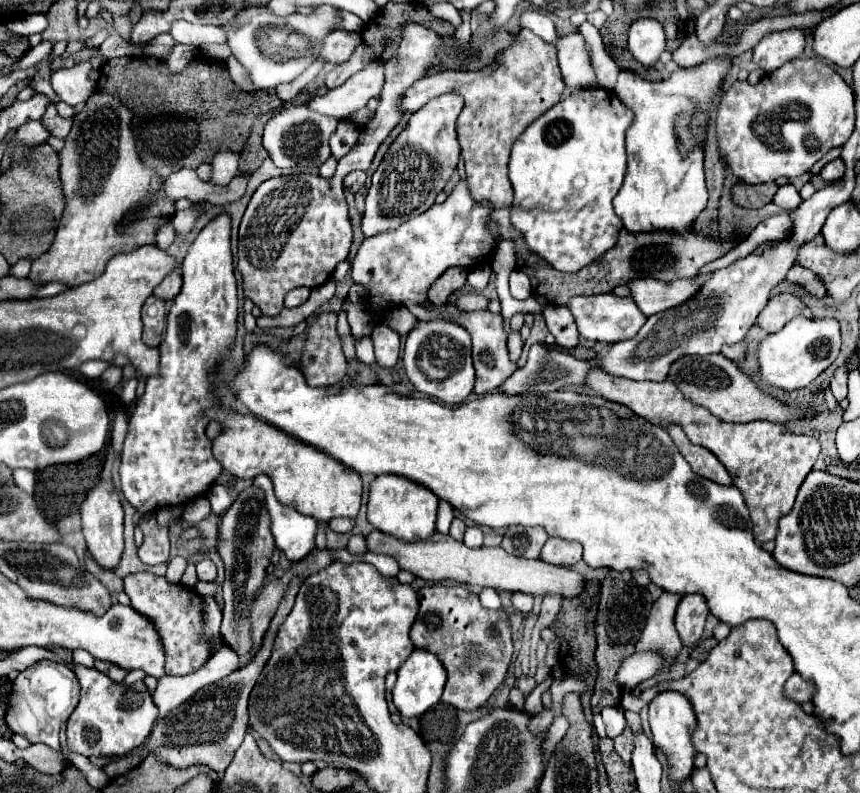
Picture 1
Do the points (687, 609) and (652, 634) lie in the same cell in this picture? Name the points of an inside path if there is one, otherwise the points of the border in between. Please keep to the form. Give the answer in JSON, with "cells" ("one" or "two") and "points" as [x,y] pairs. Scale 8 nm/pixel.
{"cells":"two","points":[[683,595],[682,600],[680,600],[680,604],[678,604],[678,609],[676,610],[675,615],[675,627],[677,633],[680,635],[683,646]]}

